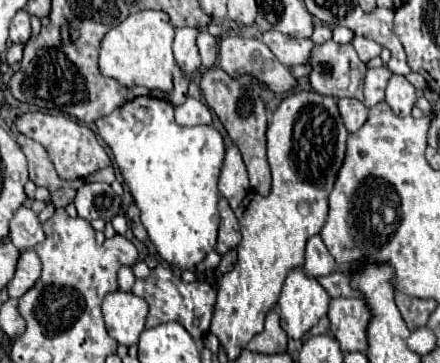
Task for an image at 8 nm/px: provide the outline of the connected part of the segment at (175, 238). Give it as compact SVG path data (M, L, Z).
M136 97L96 121L98 135L108 143L140 209L158 255L176 269L194 269L216 245L218 233L218 177L224 159L222 135L210 125L182 127L174 121L168 101Z

